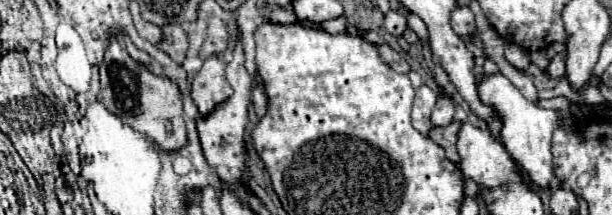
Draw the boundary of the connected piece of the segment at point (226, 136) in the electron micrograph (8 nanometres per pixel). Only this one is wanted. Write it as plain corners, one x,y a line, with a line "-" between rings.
240,38
236,40
234,56
226,66
226,76
228,76
228,82
230,82
234,94
226,102
220,102
210,114
198,116
196,126
198,126
198,134
200,134
202,152
208,160
208,164
216,170
216,174
220,176
222,182
236,184
242,180
242,174
246,168
244,166
244,128
248,124
248,104
250,104
250,90
252,90
252,78
244,68
244,52
242,52

